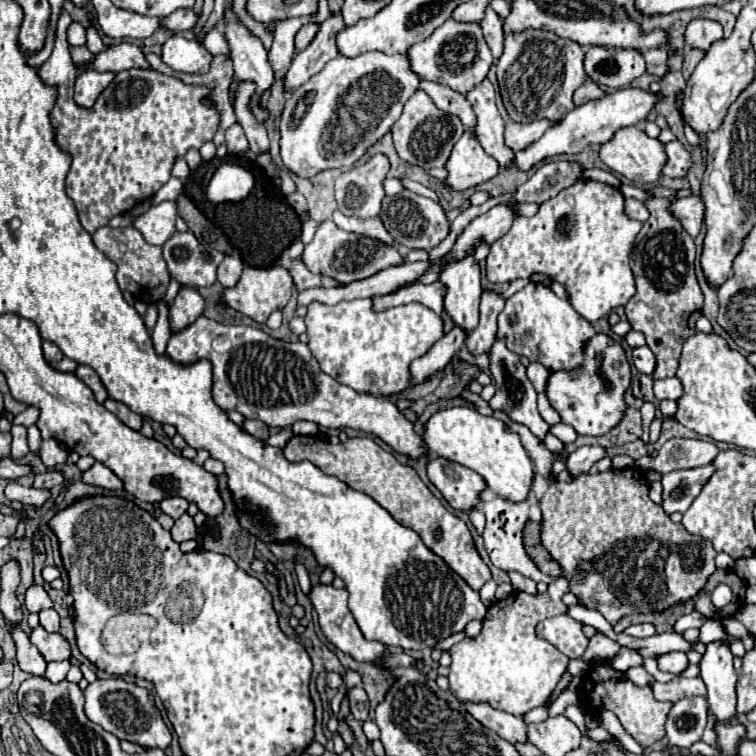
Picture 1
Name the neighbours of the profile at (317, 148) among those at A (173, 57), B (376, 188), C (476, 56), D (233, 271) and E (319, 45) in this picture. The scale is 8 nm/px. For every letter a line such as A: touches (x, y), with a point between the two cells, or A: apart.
A: apart
B: touches (351, 167)
C: touches (411, 67)
D: apart
E: touches (315, 73)

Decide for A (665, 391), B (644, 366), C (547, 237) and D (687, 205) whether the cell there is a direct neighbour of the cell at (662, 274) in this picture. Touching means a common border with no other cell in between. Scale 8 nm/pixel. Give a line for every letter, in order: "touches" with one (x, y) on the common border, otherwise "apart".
A: touches (664, 378)
B: touches (654, 355)
C: touches (630, 266)
D: touches (678, 220)

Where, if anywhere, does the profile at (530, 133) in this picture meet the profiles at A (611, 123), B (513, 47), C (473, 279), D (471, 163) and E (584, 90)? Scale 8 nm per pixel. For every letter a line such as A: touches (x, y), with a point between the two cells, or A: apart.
A: touches (536, 140)
B: touches (535, 120)
C: apart
D: apart
E: apart

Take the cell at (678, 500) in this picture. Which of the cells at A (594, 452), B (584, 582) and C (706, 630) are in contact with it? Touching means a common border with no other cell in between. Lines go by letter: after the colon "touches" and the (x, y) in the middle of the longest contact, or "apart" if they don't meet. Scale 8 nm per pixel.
A: apart
B: touches (663, 509)
C: apart

